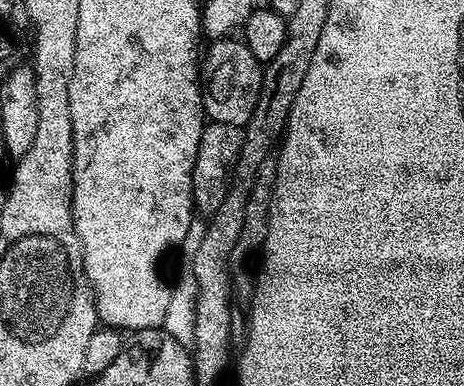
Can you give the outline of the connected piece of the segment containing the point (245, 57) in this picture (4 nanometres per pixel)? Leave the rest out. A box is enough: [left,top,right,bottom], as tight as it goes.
[199,39,262,126]

